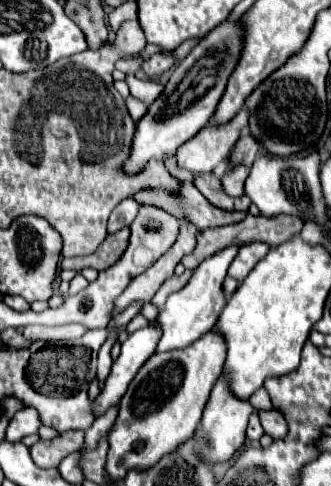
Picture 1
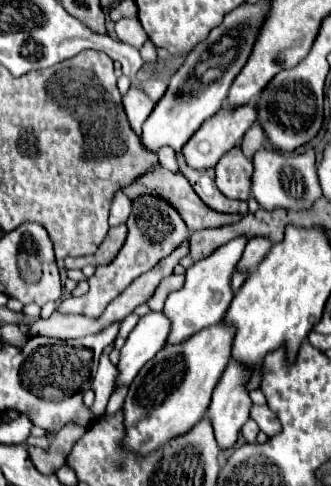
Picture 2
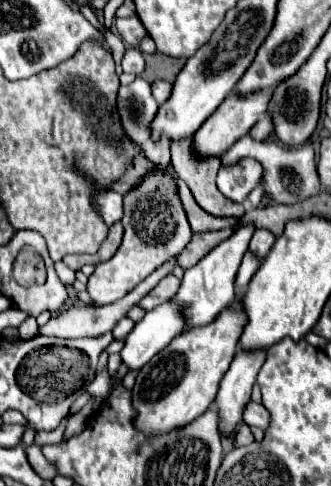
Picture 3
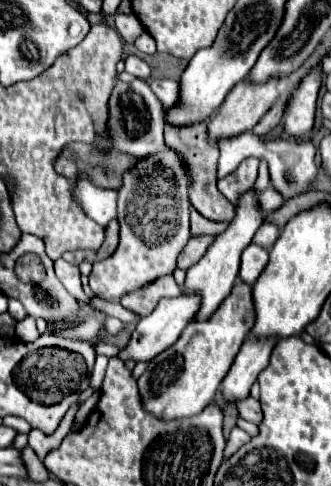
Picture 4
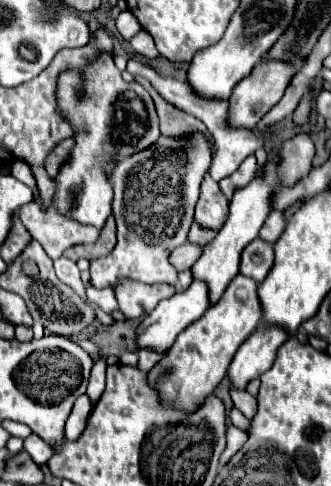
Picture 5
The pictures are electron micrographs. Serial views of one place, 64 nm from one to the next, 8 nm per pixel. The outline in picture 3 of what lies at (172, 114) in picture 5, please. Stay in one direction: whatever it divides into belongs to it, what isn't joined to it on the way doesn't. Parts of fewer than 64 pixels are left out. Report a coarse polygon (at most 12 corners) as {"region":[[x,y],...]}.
{"region":[[194,136],[170,140],[172,164],[212,216],[242,218],[244,206],[216,188],[218,156],[202,158]]}

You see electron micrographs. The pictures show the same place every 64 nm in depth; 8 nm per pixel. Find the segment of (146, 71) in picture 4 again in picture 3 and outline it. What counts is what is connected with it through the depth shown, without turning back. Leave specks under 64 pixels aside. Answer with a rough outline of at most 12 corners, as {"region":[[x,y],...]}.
{"region":[[128,48],[122,60],[124,72],[142,74],[144,58]]}

